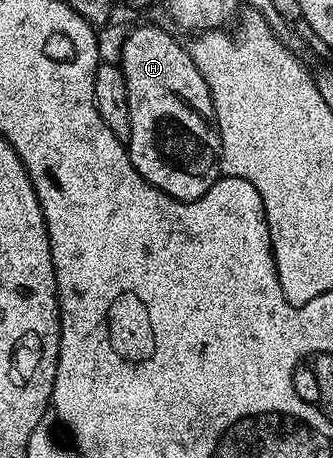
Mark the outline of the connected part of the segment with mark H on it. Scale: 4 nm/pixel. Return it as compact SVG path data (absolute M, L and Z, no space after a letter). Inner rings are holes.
M153 24L130 27L123 42L119 67L129 91L131 134L127 147L135 170L139 170L141 177L151 186L176 200L190 201L207 194L209 187L219 179L221 139L217 136L207 82L203 82L203 74L199 74L188 47L180 44L165 28L156 28Z

